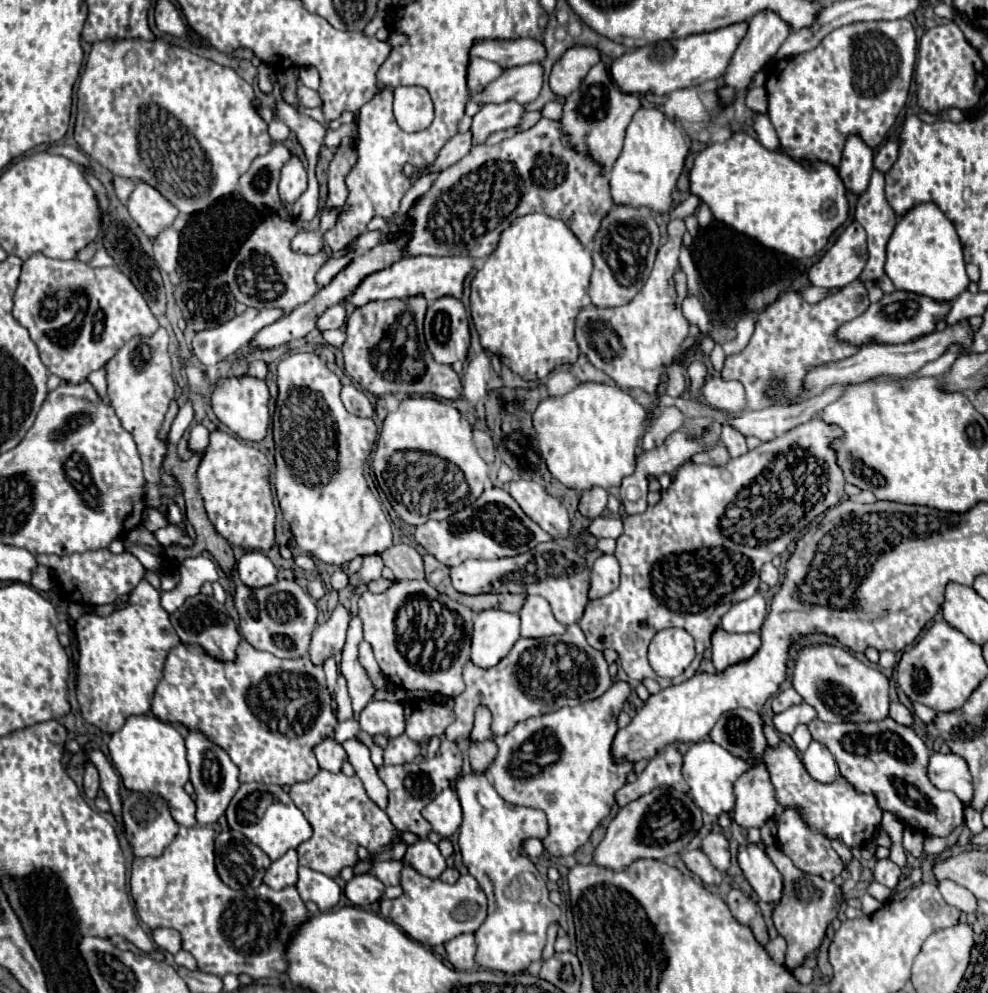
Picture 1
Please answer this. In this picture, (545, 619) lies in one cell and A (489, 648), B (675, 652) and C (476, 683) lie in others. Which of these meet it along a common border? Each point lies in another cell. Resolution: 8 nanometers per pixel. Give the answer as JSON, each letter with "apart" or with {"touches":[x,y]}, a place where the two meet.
{"A":{"touches":[520,625]},"B":"apart","C":{"touches":[545,636]}}

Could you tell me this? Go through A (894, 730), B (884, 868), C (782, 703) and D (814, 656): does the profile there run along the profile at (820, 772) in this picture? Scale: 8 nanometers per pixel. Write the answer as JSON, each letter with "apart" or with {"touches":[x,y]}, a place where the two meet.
{"A":{"touches":[831,754]},"B":"apart","C":"apart","D":"apart"}

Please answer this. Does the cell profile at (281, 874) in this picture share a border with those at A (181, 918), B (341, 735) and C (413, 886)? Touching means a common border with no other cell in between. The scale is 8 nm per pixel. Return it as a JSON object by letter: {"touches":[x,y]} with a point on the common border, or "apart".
{"A":{"touches":[276,888]},"B":"apart","C":"apart"}

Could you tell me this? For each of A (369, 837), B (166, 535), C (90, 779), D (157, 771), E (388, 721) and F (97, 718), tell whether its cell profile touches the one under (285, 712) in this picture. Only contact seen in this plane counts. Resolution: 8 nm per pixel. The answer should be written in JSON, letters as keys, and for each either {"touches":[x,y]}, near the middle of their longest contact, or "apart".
{"A":{"touches":[306,780]},"B":"apart","C":"apart","D":{"touches":[163,720]},"E":"apart","F":{"touches":[161,675]}}

